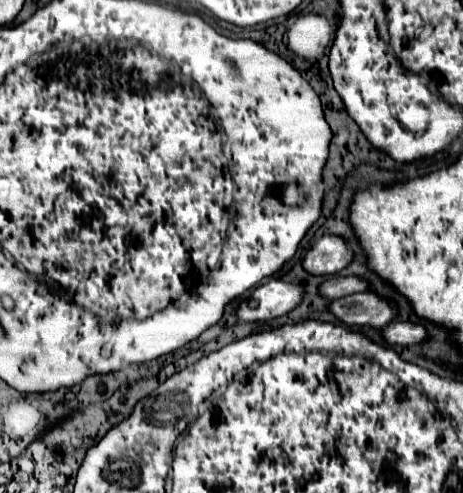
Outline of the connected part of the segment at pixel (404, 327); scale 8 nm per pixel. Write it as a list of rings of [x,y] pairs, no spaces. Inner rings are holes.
[[[390,322],[382,330],[384,338],[388,344],[400,344],[400,346],[410,346],[410,344],[420,344],[430,338],[428,330],[424,324],[414,324],[414,322]]]

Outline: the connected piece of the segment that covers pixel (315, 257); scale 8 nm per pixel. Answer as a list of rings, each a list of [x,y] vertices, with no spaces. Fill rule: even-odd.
[[[324,234],[306,254],[302,266],[314,276],[330,276],[344,270],[354,258],[354,250],[342,236]]]

